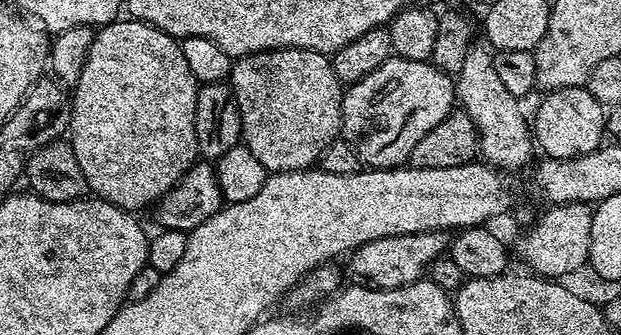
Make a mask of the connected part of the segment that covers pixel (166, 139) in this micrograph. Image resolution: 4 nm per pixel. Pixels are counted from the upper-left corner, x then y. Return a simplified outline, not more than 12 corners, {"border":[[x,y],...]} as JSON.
{"border":[[99,26],[70,93],[97,198],[155,206],[198,160],[177,38]]}

